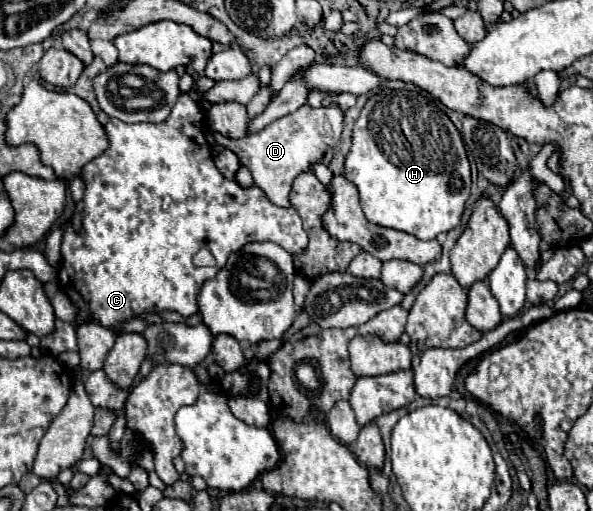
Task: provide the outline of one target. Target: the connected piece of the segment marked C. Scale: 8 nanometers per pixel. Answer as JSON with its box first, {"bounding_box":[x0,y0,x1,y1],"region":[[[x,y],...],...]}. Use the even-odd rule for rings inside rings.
{"bounding_box":[60,93,308,331],"region":[[[182,93],[170,113],[170,117],[158,125],[152,125],[152,123],[124,123],[124,121],[118,121],[118,119],[110,119],[106,125],[104,125],[106,133],[108,133],[108,141],[110,141],[110,147],[96,159],[92,159],[88,165],[82,167],[80,171],[80,179],[84,181],[86,189],[84,189],[84,221],[82,221],[82,231],[80,233],[74,233],[74,229],[68,225],[66,227],[66,233],[64,233],[64,241],[62,241],[62,249],[60,249],[60,255],[62,255],[62,265],[60,265],[60,287],[62,291],[70,297],[70,301],[80,309],[80,315],[78,315],[78,321],[74,325],[82,325],[86,321],[92,321],[94,323],[100,323],[112,331],[116,331],[118,325],[122,325],[124,321],[130,321],[134,319],[136,315],[142,315],[142,313],[158,313],[158,311],[176,311],[180,313],[182,317],[190,317],[190,315],[196,315],[198,313],[198,293],[200,293],[200,287],[204,285],[206,279],[212,279],[216,277],[216,273],[226,265],[226,259],[230,253],[242,249],[246,243],[262,243],[262,241],[272,241],[276,245],[282,245],[288,253],[296,255],[296,253],[302,253],[308,245],[308,235],[306,231],[302,229],[302,219],[298,215],[298,211],[294,207],[276,207],[274,203],[270,203],[270,199],[262,193],[262,189],[258,189],[258,185],[250,185],[250,187],[240,187],[234,179],[226,179],[214,165],[214,159],[212,159],[212,151],[208,147],[208,141],[206,141],[206,133],[208,133],[208,121],[206,121],[206,115],[202,113],[200,109],[200,103],[194,101],[188,93]],[[200,249],[208,249],[214,257],[216,257],[216,265],[212,269],[196,269],[194,267],[194,255],[200,251]]]}

